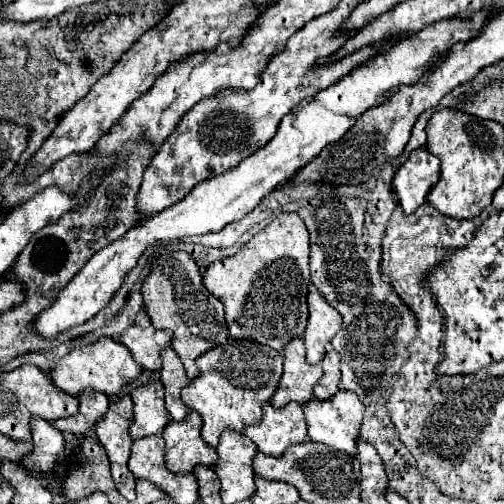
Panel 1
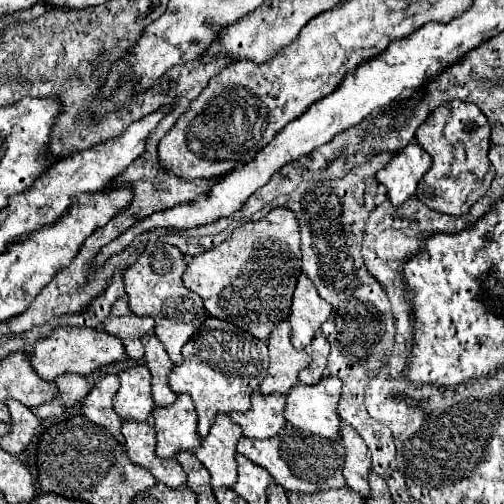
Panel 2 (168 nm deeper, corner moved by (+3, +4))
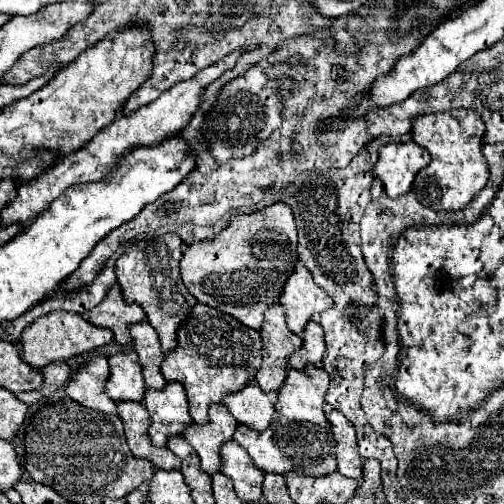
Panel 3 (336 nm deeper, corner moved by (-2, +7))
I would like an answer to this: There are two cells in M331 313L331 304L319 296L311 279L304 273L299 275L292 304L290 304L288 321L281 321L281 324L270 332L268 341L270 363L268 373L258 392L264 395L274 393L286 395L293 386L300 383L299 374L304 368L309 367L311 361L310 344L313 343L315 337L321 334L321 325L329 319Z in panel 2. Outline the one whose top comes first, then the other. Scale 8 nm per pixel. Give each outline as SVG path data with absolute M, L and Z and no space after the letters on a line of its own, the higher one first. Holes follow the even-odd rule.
M304 273L299 275L288 318L294 348L309 350L331 313L331 304L319 296L311 279Z
M281 321L270 332L269 368L258 392L261 394L287 394L299 381L299 374L309 367L309 350L296 350L291 342L291 327L288 321Z

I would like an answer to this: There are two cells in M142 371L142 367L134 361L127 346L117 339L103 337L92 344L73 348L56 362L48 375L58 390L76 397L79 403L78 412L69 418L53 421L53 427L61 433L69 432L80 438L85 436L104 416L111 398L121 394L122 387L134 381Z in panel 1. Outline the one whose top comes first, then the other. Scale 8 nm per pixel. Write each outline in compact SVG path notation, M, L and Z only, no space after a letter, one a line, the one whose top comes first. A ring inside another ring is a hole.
M103 337L92 344L70 350L56 362L48 375L58 390L74 397L85 389L92 389L107 394L108 398L115 398L121 394L122 387L134 381L142 371L142 367L134 361L123 342Z
M85 389L75 396L79 407L76 415L69 418L59 418L53 421L53 427L61 433L69 432L77 437L83 437L95 427L109 408L111 398L107 394L92 389Z

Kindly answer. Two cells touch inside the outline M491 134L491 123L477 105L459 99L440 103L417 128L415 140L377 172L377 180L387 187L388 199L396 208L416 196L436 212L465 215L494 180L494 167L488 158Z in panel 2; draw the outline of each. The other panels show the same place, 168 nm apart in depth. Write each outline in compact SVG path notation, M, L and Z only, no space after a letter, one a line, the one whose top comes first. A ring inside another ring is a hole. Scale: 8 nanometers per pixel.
M459 99L440 103L415 134L415 141L433 159L431 169L419 180L416 198L431 210L450 216L469 212L494 180L494 167L488 158L491 134L491 123L477 105Z
M414 140L394 154L390 163L377 172L377 180L387 187L392 206L399 208L416 195L419 180L431 169L432 162L431 156Z

